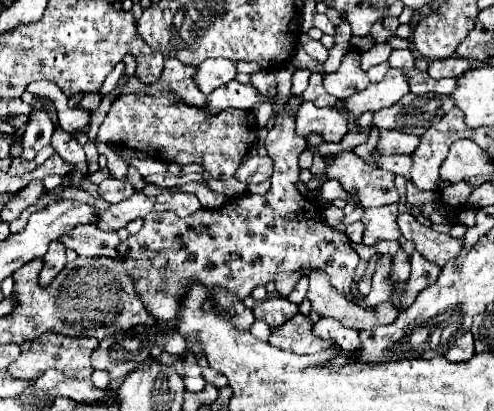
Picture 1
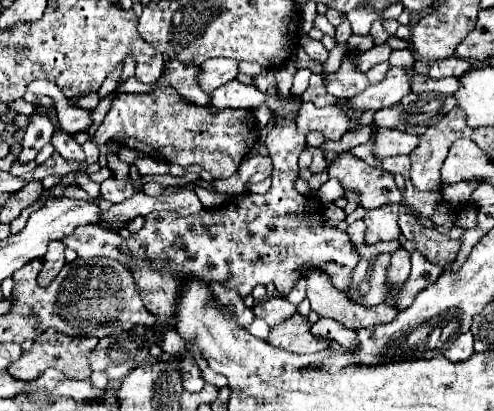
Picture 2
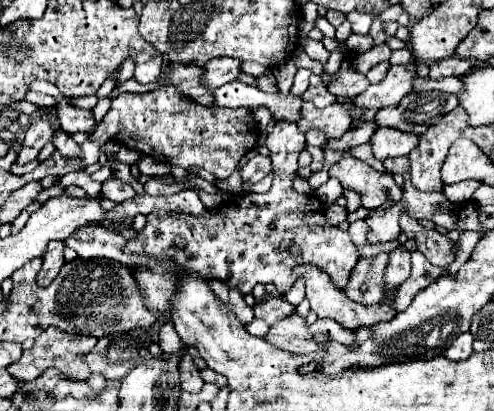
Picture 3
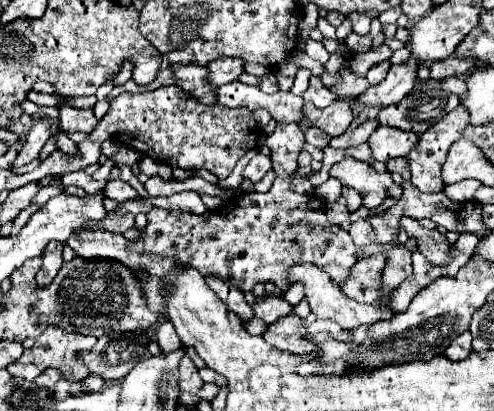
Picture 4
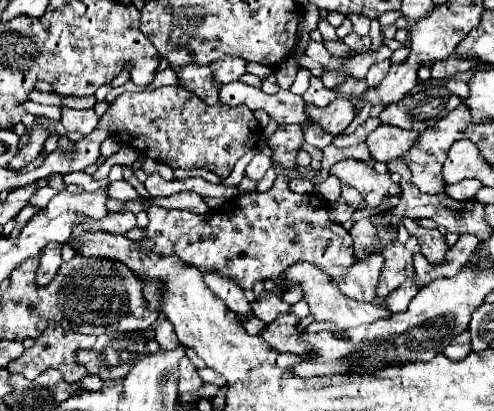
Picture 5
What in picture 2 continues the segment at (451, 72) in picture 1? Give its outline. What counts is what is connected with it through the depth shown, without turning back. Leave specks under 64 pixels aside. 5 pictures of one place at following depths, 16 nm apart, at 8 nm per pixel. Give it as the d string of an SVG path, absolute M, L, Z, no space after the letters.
M444 58L444 60L436 60L430 64L430 72L428 76L434 78L434 80L440 80L440 78L446 78L446 76L464 76L468 70L472 68L470 60L462 60L462 58Z

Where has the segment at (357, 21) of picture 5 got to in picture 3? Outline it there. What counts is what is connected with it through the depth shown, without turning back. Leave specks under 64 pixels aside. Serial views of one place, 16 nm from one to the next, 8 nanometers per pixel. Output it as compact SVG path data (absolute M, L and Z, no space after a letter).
M350 12L346 18L352 22L352 30L354 30L356 34L368 34L370 24L372 24L372 20L374 20L376 16L370 16L368 12Z

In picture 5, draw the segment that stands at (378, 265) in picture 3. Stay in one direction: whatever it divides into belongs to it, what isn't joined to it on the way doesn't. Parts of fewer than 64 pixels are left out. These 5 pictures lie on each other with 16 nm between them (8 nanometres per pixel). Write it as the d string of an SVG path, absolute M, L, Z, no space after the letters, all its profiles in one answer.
M372 256L364 262L356 262L350 266L350 272L340 278L340 280L332 280L332 284L346 296L360 300L360 302L374 302L376 294L376 280L378 280L378 272L380 272L380 264L382 264L382 256Z

